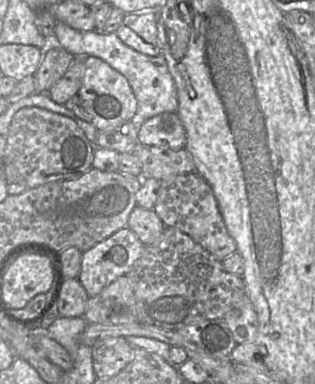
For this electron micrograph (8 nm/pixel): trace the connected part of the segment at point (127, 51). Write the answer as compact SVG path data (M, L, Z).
M56 21L54 27L55 40L59 47L69 51L75 57L97 57L127 79L137 100L137 111L130 121L140 125L158 114L177 111L178 100L175 84L162 56L152 57L135 51L124 44L115 32L105 33L99 29L80 31L60 21Z

